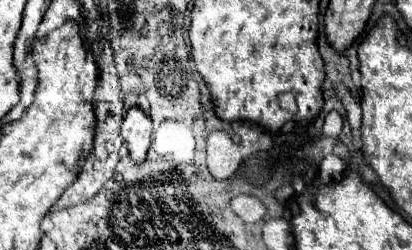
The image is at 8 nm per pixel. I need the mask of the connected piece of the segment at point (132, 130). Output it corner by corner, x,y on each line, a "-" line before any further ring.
131,108
125,114
125,120
121,124
121,136
127,144
131,160
137,166
143,164
147,158
147,150
151,144
151,132
153,132
153,122
141,108

